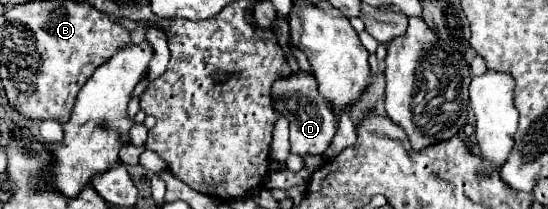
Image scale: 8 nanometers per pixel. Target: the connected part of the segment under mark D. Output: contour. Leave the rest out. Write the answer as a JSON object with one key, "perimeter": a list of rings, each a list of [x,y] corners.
{"perimeter":[[[294,73],[286,79],[278,79],[272,85],[272,97],[274,97],[274,107],[276,111],[286,117],[290,121],[289,125],[289,141],[290,151],[296,155],[322,155],[334,133],[336,133],[336,123],[338,117],[332,113],[330,105],[324,101],[324,97],[318,93],[318,83],[314,79],[314,75],[308,73]]]}

